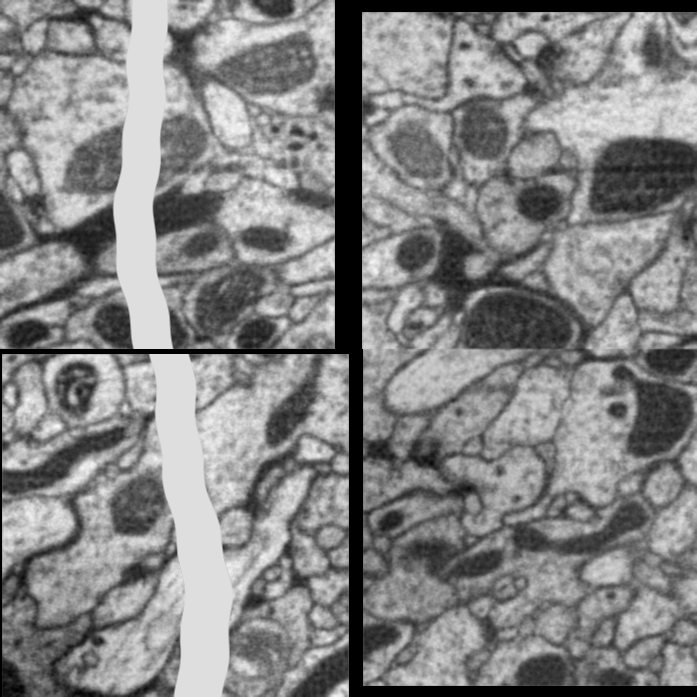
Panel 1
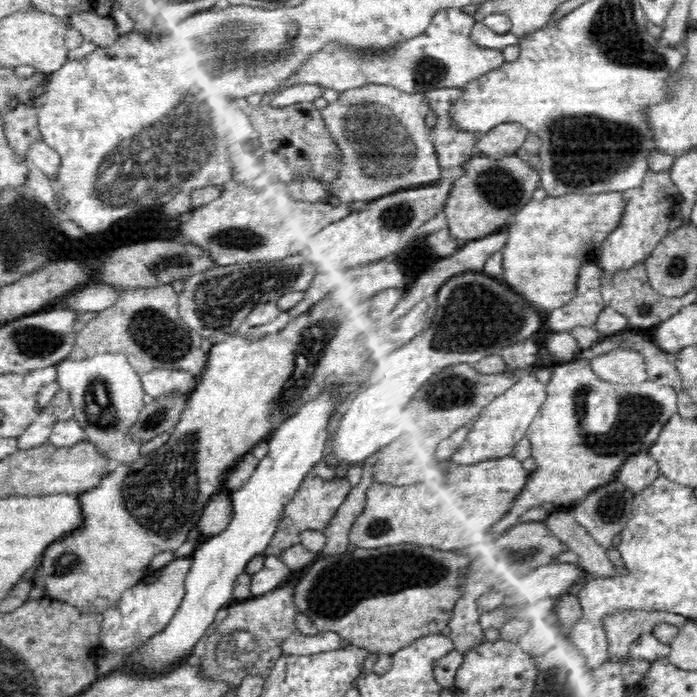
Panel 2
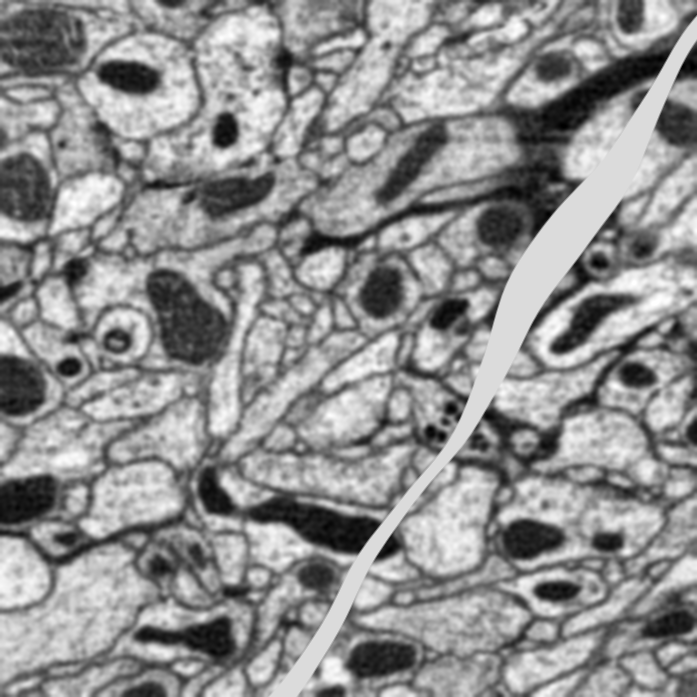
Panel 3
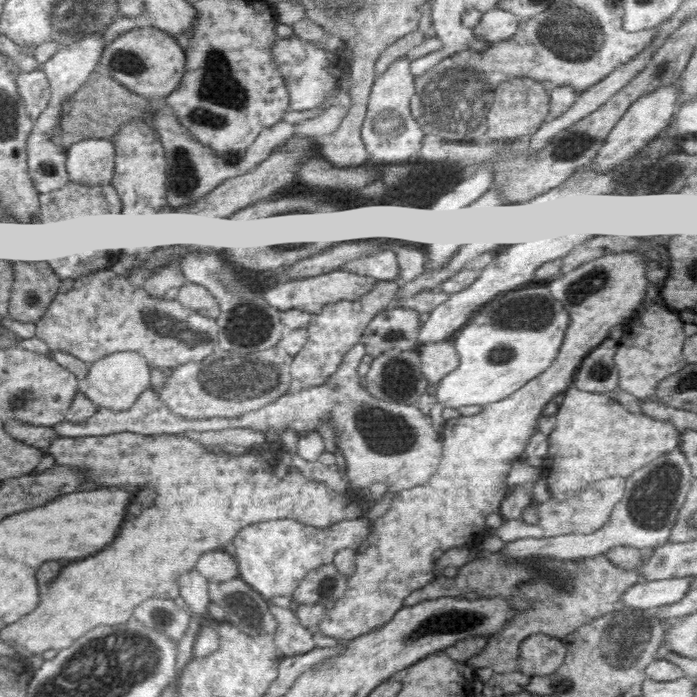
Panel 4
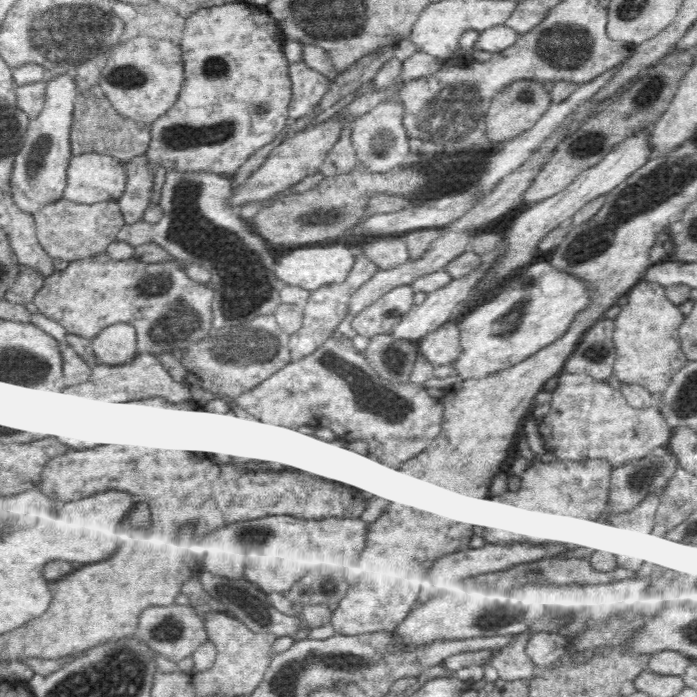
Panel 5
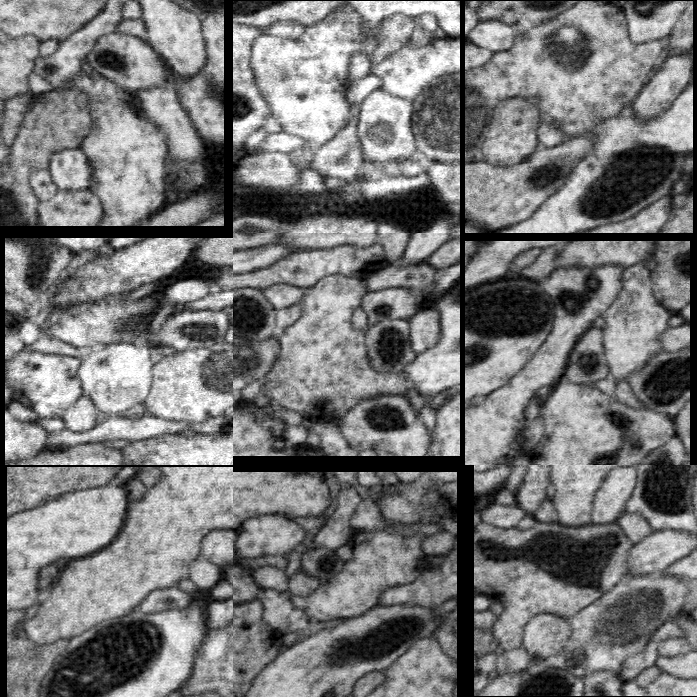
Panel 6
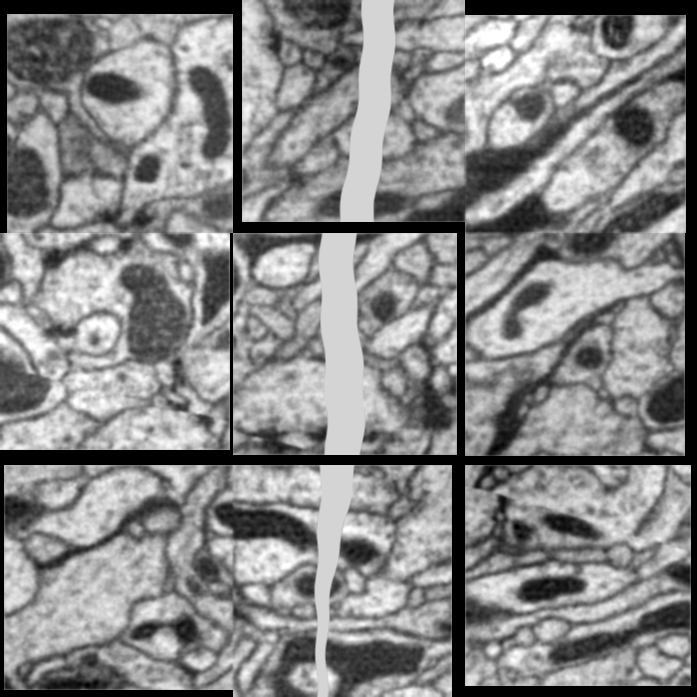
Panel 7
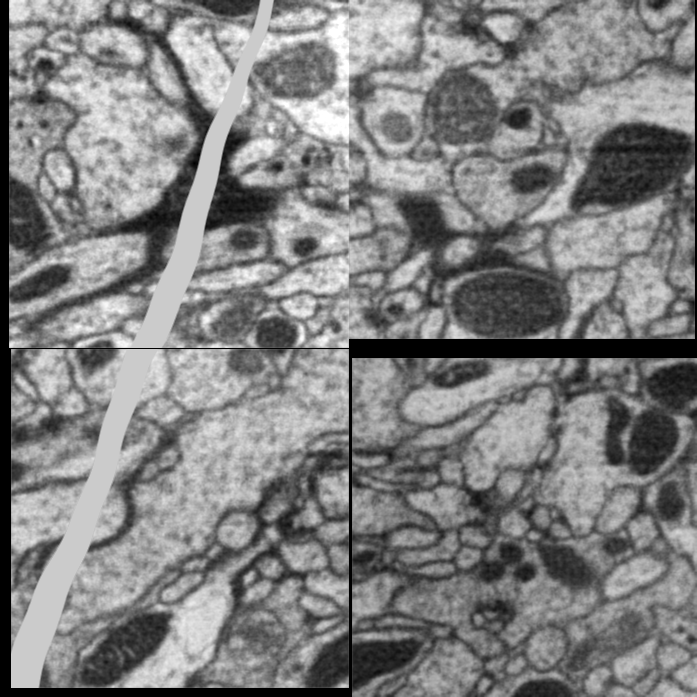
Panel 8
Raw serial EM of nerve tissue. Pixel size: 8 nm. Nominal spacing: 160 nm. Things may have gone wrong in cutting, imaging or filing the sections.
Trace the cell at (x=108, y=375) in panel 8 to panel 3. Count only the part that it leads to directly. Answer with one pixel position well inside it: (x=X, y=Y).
(x=124, y=335)

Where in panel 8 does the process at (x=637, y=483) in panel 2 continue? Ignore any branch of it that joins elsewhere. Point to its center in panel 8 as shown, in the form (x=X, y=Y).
(x=644, y=530)

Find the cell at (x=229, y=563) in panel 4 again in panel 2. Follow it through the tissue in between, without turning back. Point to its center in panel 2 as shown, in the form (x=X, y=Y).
(x=217, y=516)

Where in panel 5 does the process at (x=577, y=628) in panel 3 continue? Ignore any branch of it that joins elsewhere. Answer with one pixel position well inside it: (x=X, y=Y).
(x=684, y=494)

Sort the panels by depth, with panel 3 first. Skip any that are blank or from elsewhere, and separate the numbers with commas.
3, 7, 5, 4, 6, 8, 1, 2

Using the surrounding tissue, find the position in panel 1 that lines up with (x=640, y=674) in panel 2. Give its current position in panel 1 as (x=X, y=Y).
(x=664, y=669)

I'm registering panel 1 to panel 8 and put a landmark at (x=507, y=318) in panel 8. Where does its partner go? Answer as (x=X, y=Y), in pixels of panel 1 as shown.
(x=524, y=335)

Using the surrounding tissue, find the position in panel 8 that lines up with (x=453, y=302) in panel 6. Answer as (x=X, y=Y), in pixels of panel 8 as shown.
(x=466, y=304)

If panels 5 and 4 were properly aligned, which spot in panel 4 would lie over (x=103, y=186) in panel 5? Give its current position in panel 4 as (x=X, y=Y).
(x=109, y=175)

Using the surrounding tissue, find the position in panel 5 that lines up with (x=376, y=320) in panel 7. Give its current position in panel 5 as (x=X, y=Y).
(x=375, y=324)

